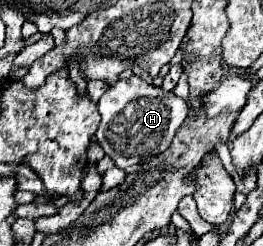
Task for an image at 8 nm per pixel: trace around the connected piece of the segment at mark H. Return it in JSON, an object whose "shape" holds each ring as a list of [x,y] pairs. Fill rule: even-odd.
{"shape":[[[132,75],[130,79],[118,79],[116,85],[108,87],[98,101],[98,113],[102,115],[102,121],[96,131],[96,139],[114,165],[126,169],[170,147],[176,129],[186,119],[188,105],[172,91],[158,89],[142,77]]]}

